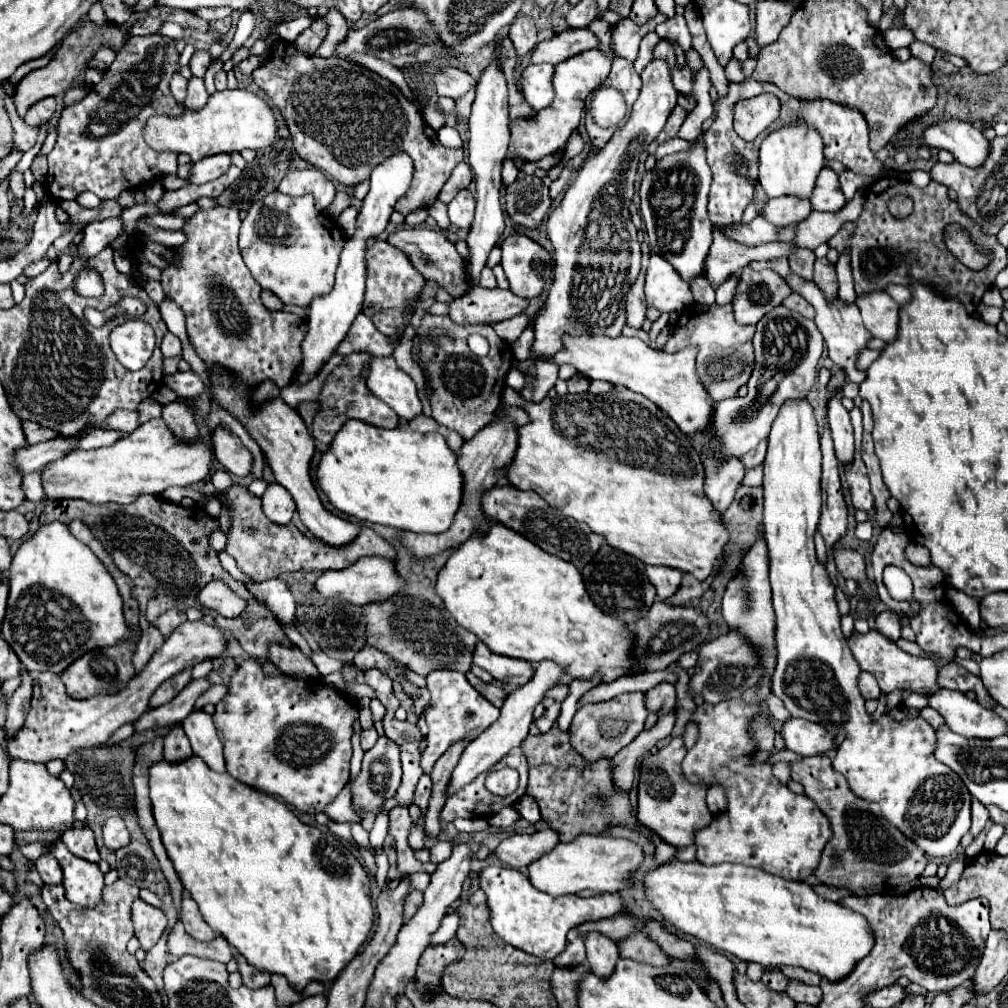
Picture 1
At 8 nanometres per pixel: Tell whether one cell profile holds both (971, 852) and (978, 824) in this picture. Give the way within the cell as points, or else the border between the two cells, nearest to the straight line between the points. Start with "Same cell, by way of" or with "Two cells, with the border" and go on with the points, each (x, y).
Two cells, with the border (963, 848), (968, 847), (975, 837), (977, 837), (981, 832), (985, 831)

